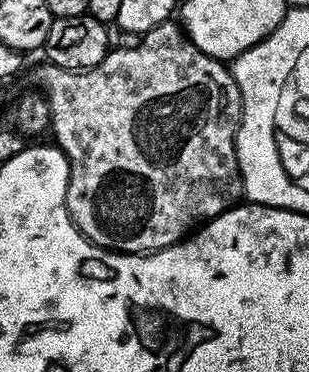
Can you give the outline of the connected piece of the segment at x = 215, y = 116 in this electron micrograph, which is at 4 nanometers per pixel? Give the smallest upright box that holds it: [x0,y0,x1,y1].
[35,20,243,253]

